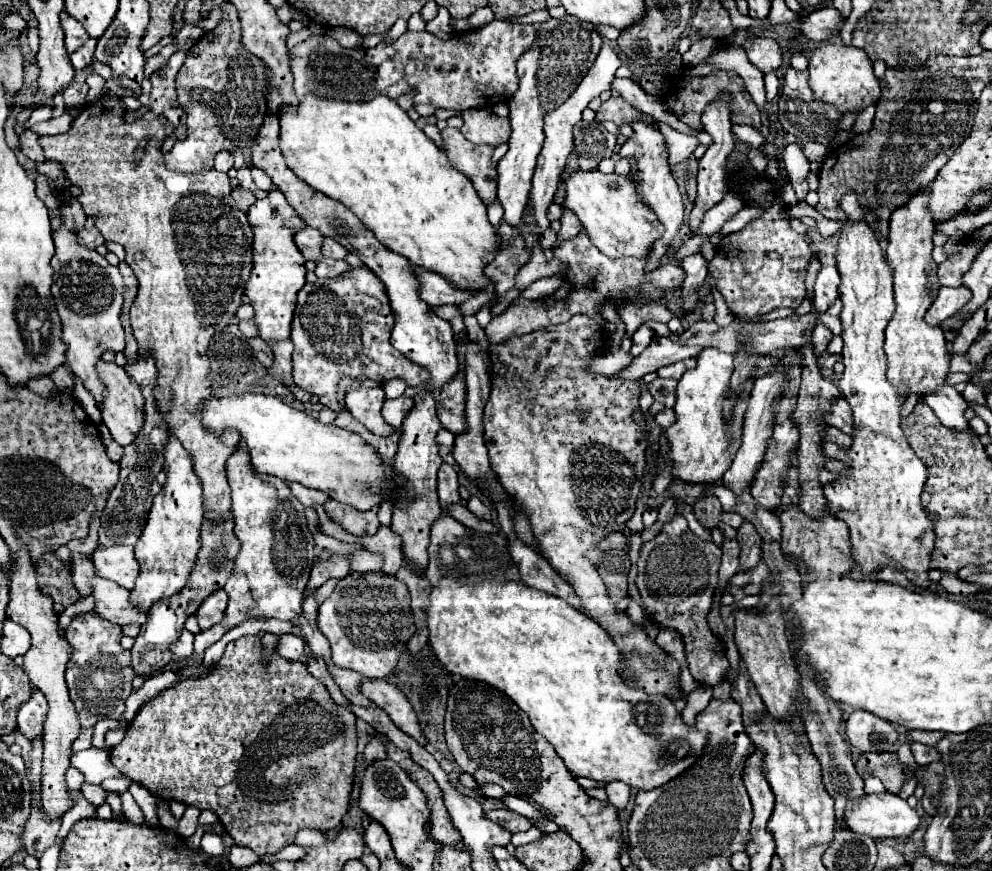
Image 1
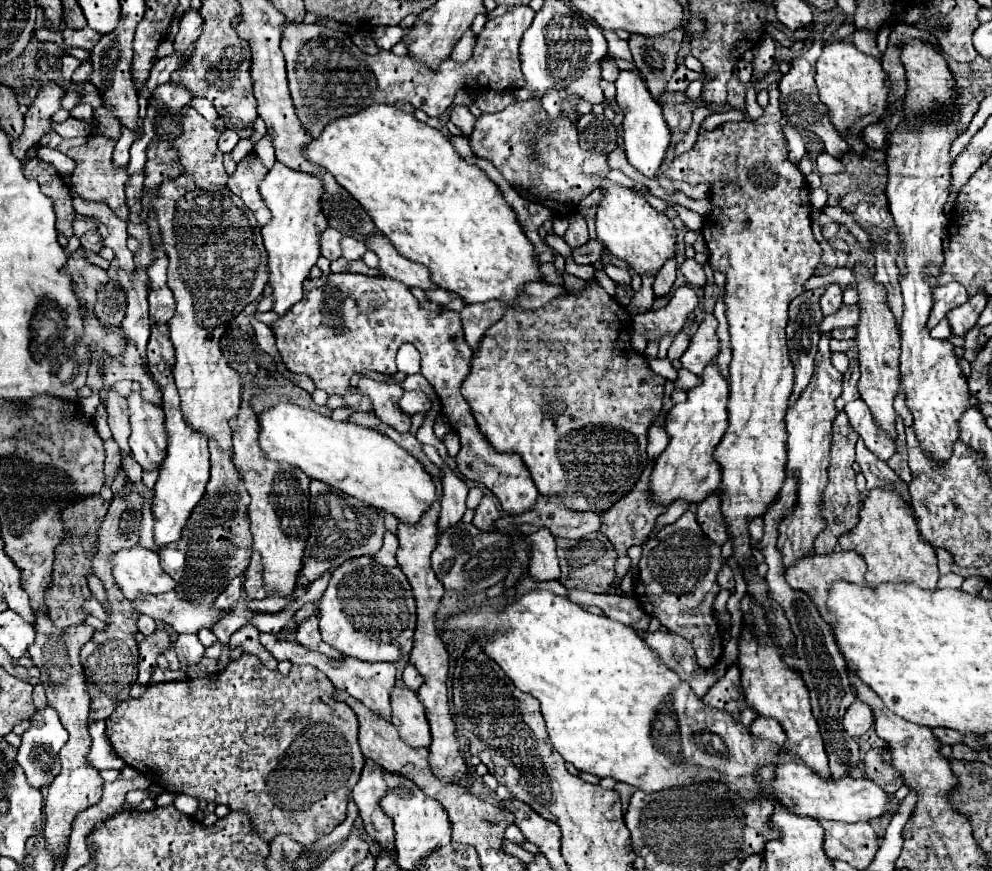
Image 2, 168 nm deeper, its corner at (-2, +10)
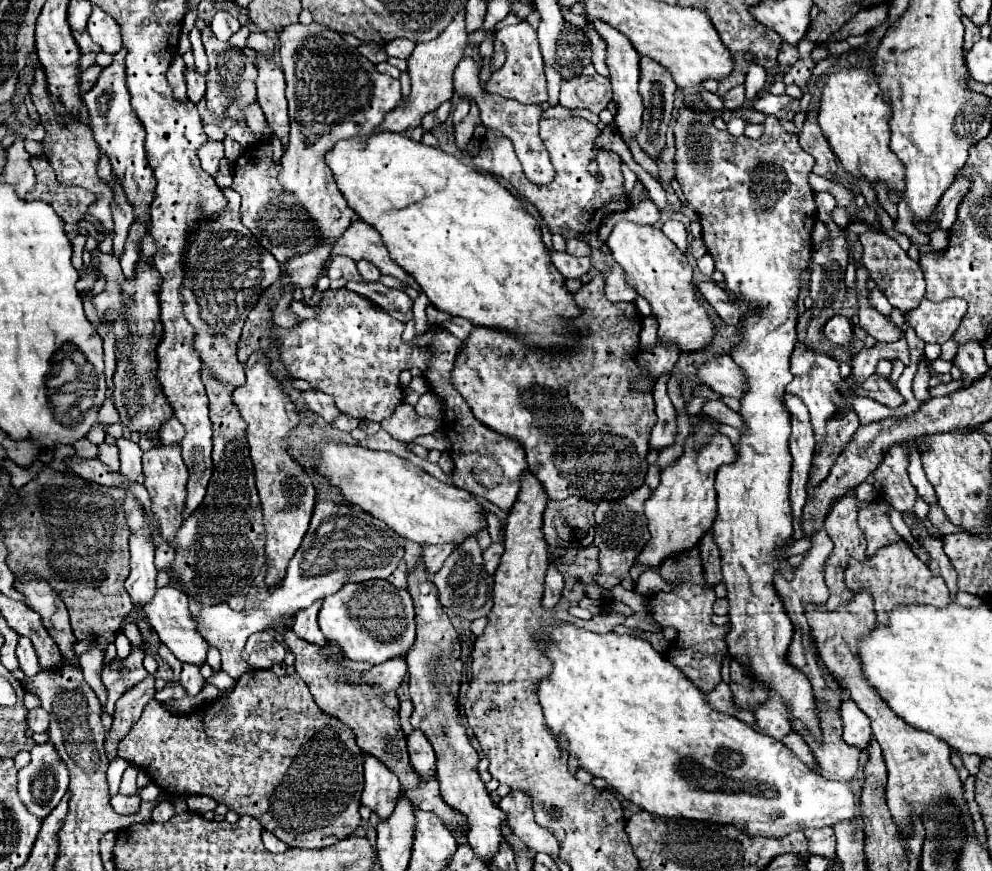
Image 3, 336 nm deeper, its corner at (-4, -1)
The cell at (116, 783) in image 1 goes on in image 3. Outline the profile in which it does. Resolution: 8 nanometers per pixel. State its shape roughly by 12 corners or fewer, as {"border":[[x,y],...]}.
{"border":[[116,759],[108,767],[110,795],[118,793],[126,759]]}

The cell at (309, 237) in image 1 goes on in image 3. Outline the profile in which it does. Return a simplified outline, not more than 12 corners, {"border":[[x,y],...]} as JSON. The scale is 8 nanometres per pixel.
{"border":[[348,257],[328,263],[330,279],[362,281],[356,263]]}

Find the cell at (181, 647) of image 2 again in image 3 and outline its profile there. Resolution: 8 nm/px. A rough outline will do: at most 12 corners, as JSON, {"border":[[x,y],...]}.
{"border":[[184,663],[180,685],[188,695],[198,695],[204,679],[196,665]]}

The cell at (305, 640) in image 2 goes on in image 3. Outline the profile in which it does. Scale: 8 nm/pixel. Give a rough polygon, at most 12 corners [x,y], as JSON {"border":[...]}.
{"border":[[322,601],[294,615],[294,633],[322,647],[324,633],[316,619]]}

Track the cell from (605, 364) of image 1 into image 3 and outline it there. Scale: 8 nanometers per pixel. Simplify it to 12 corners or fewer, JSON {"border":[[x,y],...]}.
{"border":[[708,401],[704,413],[716,421],[744,427],[744,421],[736,411],[722,401]]}

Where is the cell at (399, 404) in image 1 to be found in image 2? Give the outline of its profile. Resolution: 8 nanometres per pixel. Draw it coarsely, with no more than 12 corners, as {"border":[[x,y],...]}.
{"border":[[408,390],[398,406],[404,414],[424,414],[430,400],[420,390]]}

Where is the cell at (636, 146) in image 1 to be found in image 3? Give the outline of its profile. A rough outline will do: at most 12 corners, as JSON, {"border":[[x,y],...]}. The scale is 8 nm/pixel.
{"border":[[592,21],[606,65],[624,139],[642,123],[640,55],[620,31]]}

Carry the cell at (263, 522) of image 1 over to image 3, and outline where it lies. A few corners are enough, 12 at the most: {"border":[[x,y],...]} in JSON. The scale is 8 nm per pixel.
{"border":[[252,353],[234,403],[264,511],[266,585],[286,575],[314,509],[286,439],[298,409]]}

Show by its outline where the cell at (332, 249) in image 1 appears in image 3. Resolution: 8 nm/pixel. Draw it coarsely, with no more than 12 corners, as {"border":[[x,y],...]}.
{"border":[[358,261],[364,281],[378,281],[380,269],[368,261]]}

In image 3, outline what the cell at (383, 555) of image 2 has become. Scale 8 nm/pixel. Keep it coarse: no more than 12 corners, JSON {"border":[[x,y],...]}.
{"border":[[406,563],[388,577],[396,587],[406,589]]}

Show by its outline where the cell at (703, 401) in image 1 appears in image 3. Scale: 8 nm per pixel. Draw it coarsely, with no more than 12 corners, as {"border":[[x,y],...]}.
{"border":[[716,435],[660,475],[646,501],[650,541],[634,565],[658,569],[716,519],[716,471],[736,459]]}

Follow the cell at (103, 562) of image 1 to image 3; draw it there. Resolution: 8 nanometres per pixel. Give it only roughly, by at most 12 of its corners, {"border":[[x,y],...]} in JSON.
{"border":[[172,585],[146,605],[150,625],[182,663],[202,667],[208,643],[188,597]]}

